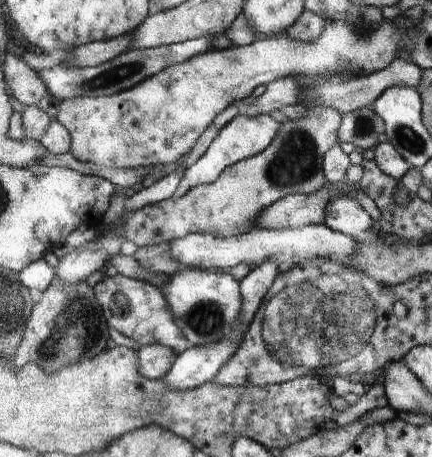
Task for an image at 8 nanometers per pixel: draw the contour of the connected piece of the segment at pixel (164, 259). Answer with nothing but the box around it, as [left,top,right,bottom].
[134,243,182,277]

